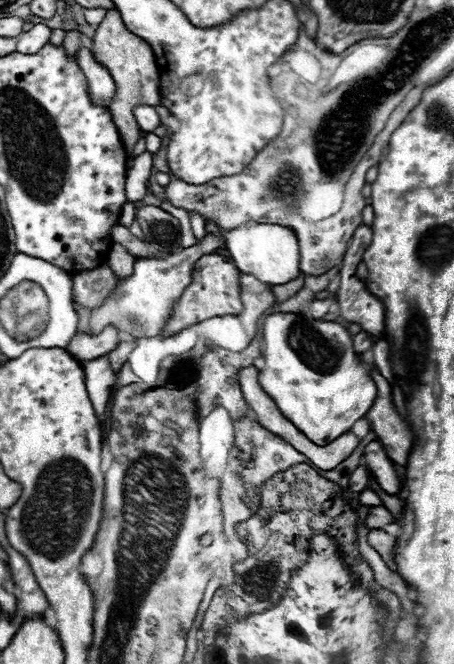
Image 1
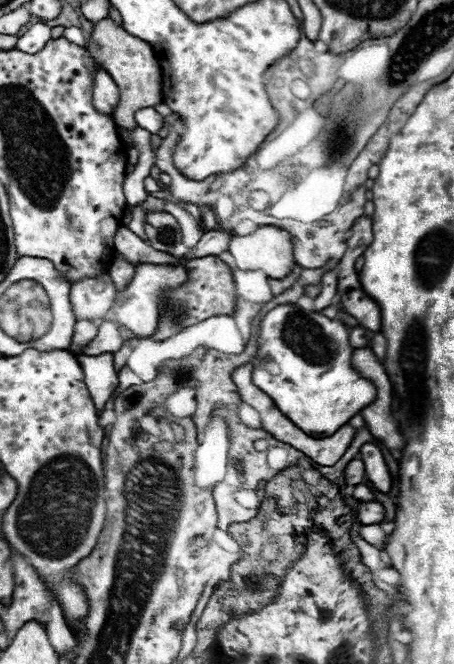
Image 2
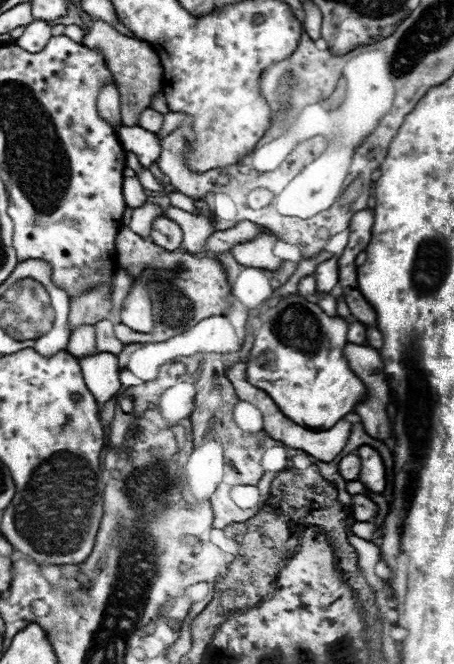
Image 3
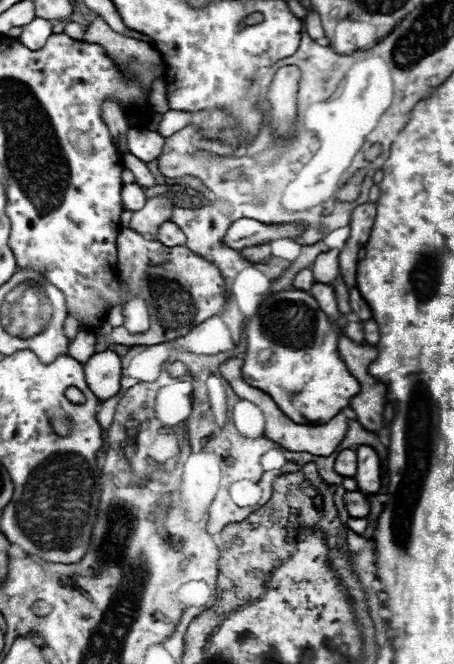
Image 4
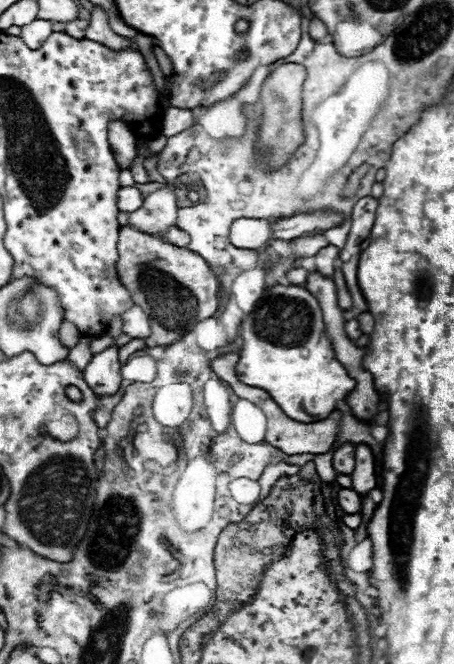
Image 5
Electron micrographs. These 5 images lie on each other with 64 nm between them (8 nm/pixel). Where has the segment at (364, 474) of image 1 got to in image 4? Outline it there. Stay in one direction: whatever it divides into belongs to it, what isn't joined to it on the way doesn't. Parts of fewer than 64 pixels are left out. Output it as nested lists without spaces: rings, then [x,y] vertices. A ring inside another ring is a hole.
[[[350,448],[338,452],[336,462],[334,462],[334,470],[336,470],[340,476],[350,476],[350,478],[354,478],[354,474],[356,474],[356,452],[350,450]]]

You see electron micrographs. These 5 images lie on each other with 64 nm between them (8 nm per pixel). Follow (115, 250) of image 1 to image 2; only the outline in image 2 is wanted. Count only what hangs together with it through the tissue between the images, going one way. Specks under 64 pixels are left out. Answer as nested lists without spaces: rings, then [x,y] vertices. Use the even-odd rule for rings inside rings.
[[[116,254],[112,264],[110,264],[110,278],[112,278],[116,290],[122,292],[128,286],[132,276],[134,276],[134,266],[128,264],[120,254]]]

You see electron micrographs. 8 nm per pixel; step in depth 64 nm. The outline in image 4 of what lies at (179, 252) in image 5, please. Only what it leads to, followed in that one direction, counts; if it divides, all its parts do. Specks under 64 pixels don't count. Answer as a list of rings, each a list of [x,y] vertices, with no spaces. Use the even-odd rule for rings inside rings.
[[[120,228],[116,246],[118,246],[118,278],[122,282],[126,282],[132,296],[138,294],[140,298],[144,298],[144,302],[148,306],[148,312],[150,312],[150,330],[146,334],[130,334],[124,326],[114,328],[109,335],[97,338],[96,352],[103,352],[113,344],[152,346],[152,344],[172,342],[172,340],[188,334],[194,328],[194,324],[200,324],[200,322],[208,320],[210,316],[216,316],[224,310],[226,288],[224,288],[222,274],[218,272],[218,268],[212,262],[208,262],[202,256],[194,254],[186,246],[168,248],[168,246],[162,246],[158,240],[144,238],[142,234],[138,234],[132,228]]]

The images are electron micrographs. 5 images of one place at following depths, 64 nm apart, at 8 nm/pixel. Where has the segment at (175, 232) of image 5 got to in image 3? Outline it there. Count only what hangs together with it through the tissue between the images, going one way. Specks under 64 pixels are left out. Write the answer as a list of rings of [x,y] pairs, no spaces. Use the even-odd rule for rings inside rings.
[[[158,218],[152,226],[150,238],[154,244],[166,248],[166,250],[176,250],[182,244],[182,230],[176,222],[172,222],[170,218]]]

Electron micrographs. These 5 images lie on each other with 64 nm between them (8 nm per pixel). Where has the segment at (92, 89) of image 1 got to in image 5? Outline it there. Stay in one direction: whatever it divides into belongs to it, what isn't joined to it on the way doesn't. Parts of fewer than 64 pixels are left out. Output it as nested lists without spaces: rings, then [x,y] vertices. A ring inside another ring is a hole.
[[[110,122],[108,126],[108,142],[114,150],[114,158],[120,170],[130,170],[136,158],[136,138],[134,132],[124,122]]]

